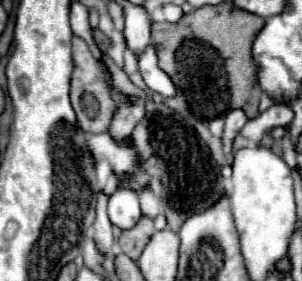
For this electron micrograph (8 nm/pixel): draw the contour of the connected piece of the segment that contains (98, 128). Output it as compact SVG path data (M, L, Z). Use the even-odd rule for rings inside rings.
M72 37L72 51L74 51L74 73L72 73L72 89L70 89L70 99L72 99L72 107L76 111L78 117L78 125L88 131L88 133L102 133L112 119L114 113L114 101L106 89L106 79L104 73L100 69L100 65L96 63L96 59L92 57L88 45L84 43L84 39L80 37Z

